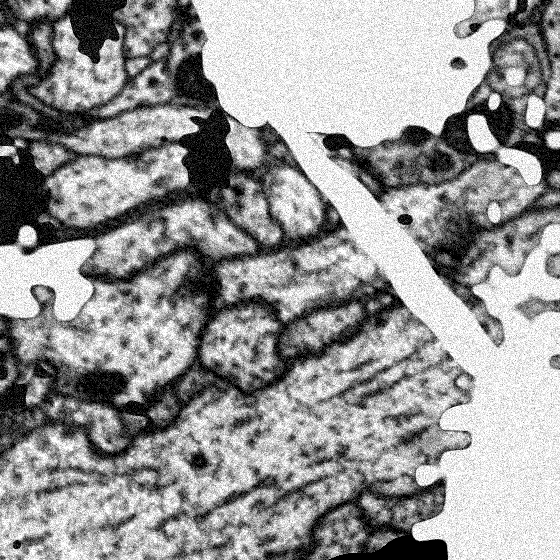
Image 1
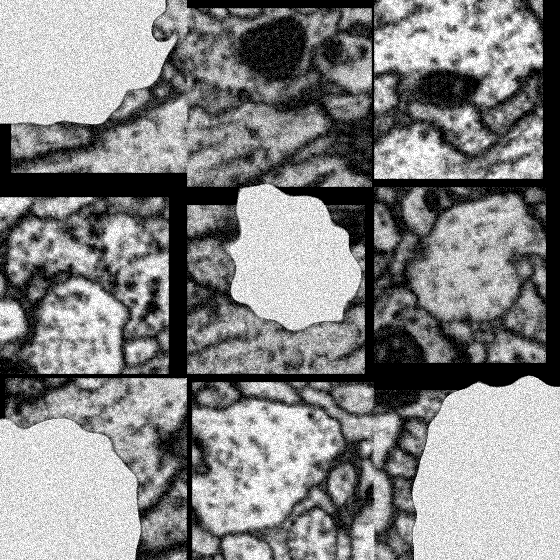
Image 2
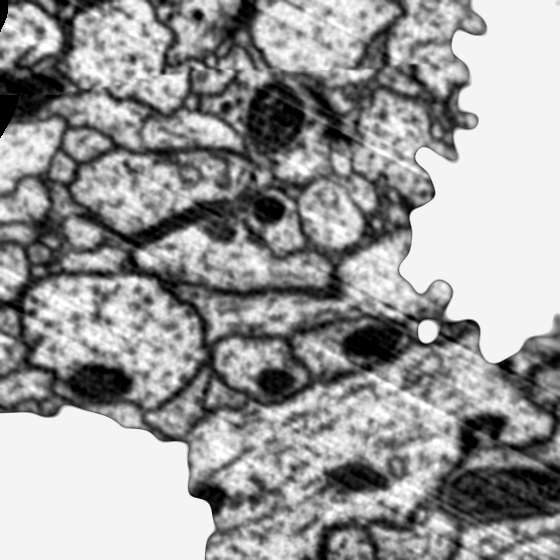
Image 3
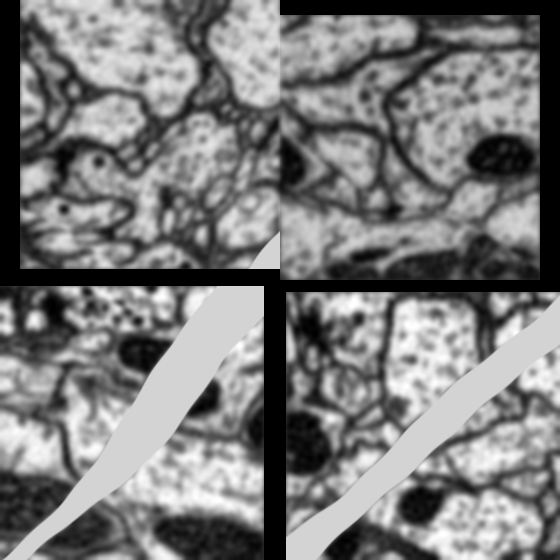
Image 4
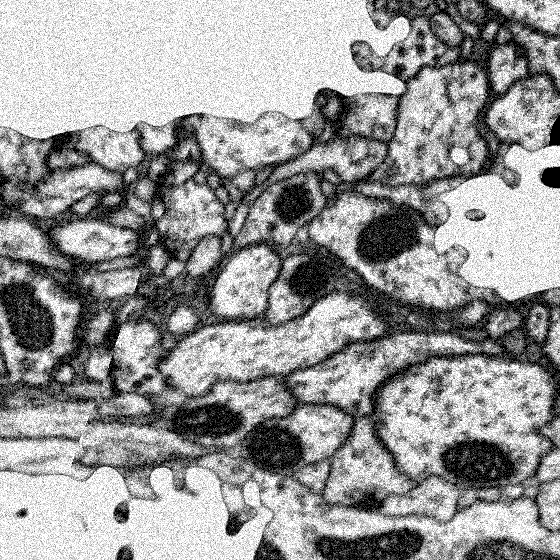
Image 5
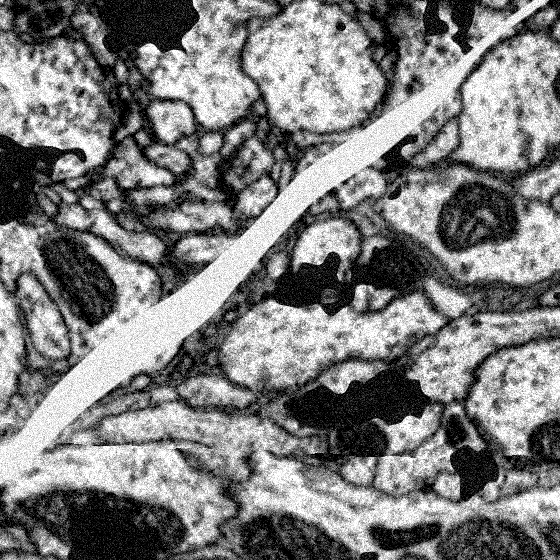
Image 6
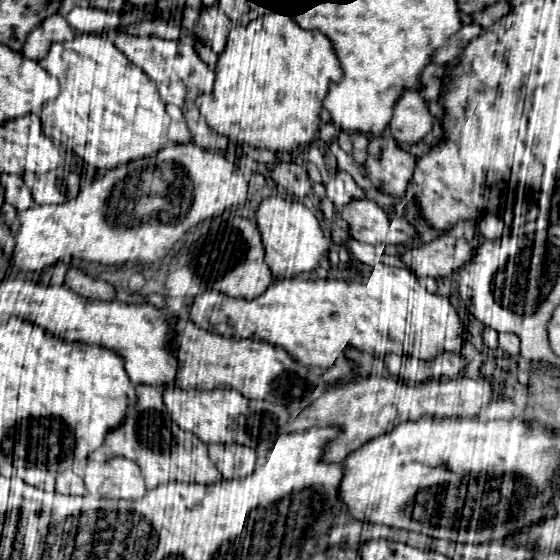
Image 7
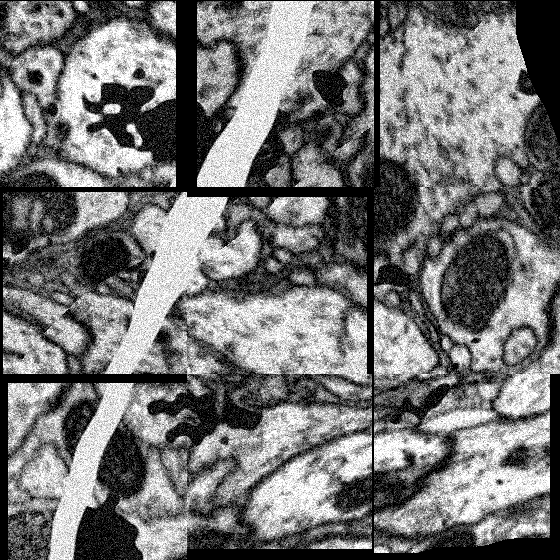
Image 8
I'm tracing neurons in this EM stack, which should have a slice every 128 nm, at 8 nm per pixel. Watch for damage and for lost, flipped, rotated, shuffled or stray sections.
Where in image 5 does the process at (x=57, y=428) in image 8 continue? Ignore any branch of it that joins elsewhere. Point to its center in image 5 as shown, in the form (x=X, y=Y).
(x=360, y=473)

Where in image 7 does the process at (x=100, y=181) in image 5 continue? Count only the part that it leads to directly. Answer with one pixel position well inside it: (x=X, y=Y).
(x=389, y=168)

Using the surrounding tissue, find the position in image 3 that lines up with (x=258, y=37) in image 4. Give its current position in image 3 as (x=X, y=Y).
(x=319, y=16)

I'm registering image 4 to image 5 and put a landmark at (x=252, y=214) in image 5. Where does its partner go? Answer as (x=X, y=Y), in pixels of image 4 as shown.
(x=272, y=151)

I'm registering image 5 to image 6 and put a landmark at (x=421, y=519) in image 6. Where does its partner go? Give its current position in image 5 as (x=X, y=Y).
(x=372, y=538)

